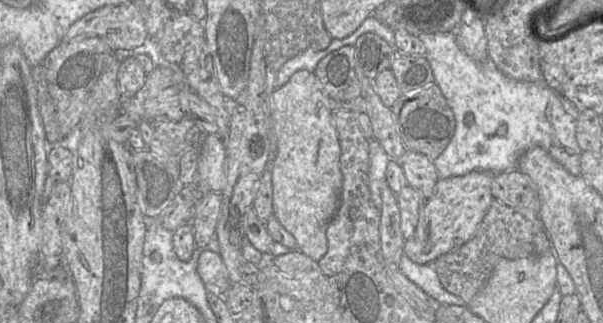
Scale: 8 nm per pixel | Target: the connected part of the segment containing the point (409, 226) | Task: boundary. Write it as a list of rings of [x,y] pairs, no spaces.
[[[408,184],[396,195],[396,199],[400,211],[401,233],[404,240],[408,240],[415,233],[420,212],[426,199]]]

